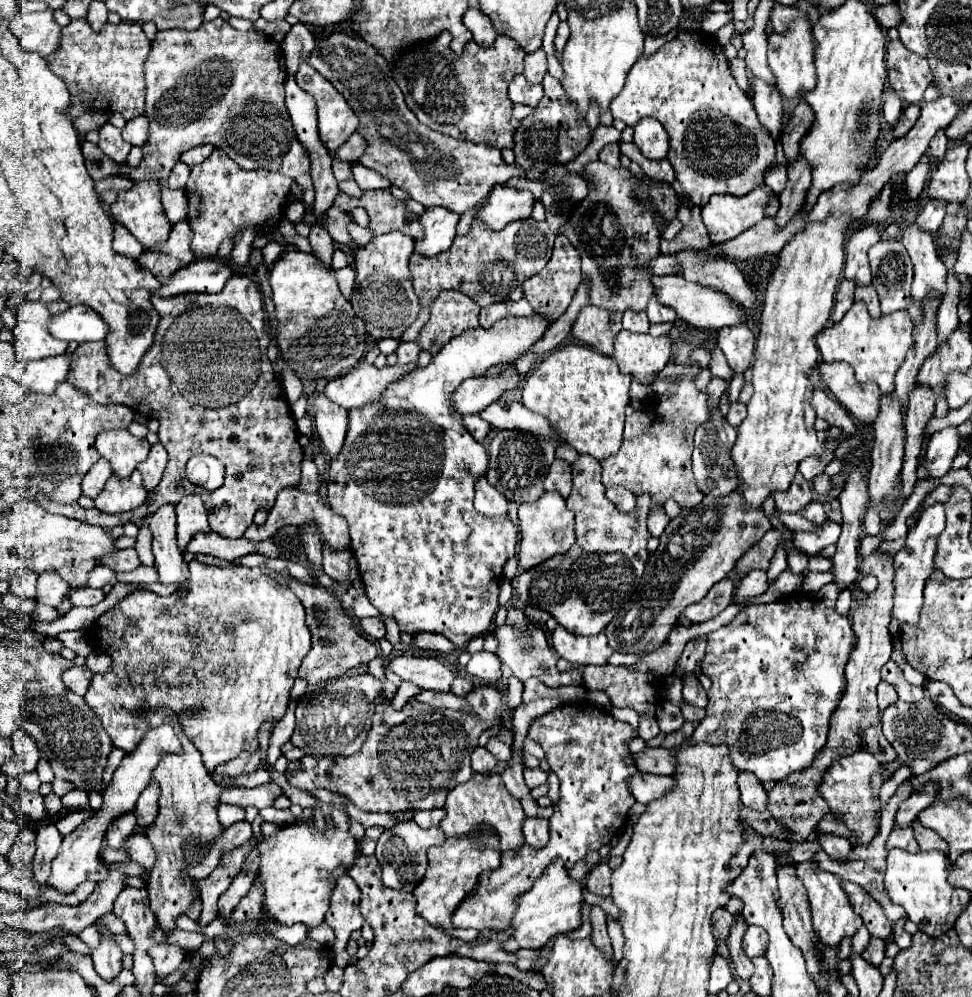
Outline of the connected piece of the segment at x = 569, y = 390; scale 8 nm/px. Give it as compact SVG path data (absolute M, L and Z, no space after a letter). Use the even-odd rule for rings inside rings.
M568 345L534 365L522 389L522 403L526 409L546 417L560 439L580 455L586 453L602 461L620 449L630 379L630 375L620 373L610 357L586 345Z

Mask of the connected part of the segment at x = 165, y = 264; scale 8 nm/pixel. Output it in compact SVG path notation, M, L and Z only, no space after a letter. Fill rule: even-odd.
M178 221L172 225L170 237L156 249L144 249L138 257L140 267L154 273L154 277L164 285L170 277L196 259L192 251L192 227L188 221Z

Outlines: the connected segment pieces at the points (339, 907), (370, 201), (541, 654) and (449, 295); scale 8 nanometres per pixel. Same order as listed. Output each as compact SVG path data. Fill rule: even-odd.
M342 875L338 879L332 891L332 897L330 897L330 909L326 915L326 923L336 933L336 939L332 945L334 965L346 967L350 963L350 957L346 953L346 943L352 931L364 925L364 917L360 913L360 889L356 887L356 883L352 883L350 875Z
M378 189L378 191L364 191L362 197L350 197L346 193L338 193L334 199L334 207L338 209L354 209L364 207L370 215L370 229L372 239L378 235L384 235L388 231L400 231L404 235L410 235L414 241L422 239L422 225L418 223L418 215L410 213L402 201L398 201L390 189Z
M510 609L508 617L506 617L506 623L502 627L496 627L492 631L492 635L498 639L496 655L500 657L500 661L504 661L512 669L512 673L520 681L536 677L550 687L566 685L564 673L560 673L556 669L556 655L550 651L550 647L546 643L546 631L542 629L542 625L536 625L536 623L528 621L526 615L520 609Z
M442 291L430 307L430 319L420 331L416 343L422 351L436 355L450 339L458 337L466 327L478 327L480 307L464 293Z

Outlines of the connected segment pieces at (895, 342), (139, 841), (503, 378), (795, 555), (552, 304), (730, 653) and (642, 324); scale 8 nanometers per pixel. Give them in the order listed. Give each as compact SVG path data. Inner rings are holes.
M856 301L850 311L842 317L842 321L828 325L822 329L816 337L816 345L822 353L822 361L832 363L832 361L844 361L854 369L856 381L866 383L874 381L882 395L890 395L894 391L894 375L904 361L906 351L912 347L912 329L914 323L908 315L908 311L902 313L892 313L892 315L882 315L880 319L870 317L866 303Z
M142 831L130 835L130 837L126 839L126 843L124 843L124 849L126 849L126 853L130 855L130 859L136 861L136 863L140 863L144 869L150 871L150 869L154 867L156 853L154 853L152 845L148 843L148 837L146 837Z
M514 365L504 367L498 375L490 377L474 377L466 379L460 389L452 395L454 407L462 415L478 415L484 407L498 401L506 391L512 391L520 385L522 375L516 371Z
M793 548L787 552L787 569L795 572L802 573L808 568L809 557L802 551Z
M560 235L556 237L554 243L554 253L552 259L548 261L548 265L544 267L544 271L540 271L538 275L534 275L532 279L528 279L524 283L524 297L526 301L532 305L532 309L540 315L548 315L550 321L556 321L570 305L574 291L578 289L578 285L582 283L582 269L580 269L580 255L578 251L572 247L572 243Z
M788 595L782 597L774 603L758 603L758 605L750 605L744 607L738 617L734 621L730 621L728 625L720 627L718 631L712 631L708 635L708 647L706 647L706 657L702 663L702 671L708 673L708 677L712 679L712 687L708 691L708 705L706 705L706 717L698 723L696 731L690 737L690 743L724 743L730 749L730 759L734 763L734 767L738 771L752 771L760 781L780 781L786 775L790 775L792 771L804 771L804 767L810 767L814 755L818 749L824 747L826 743L826 735L828 735L828 723L830 723L830 715L836 709L846 681L844 681L844 667L848 663L848 657L852 653L852 649L856 647L856 635L852 631L852 625L848 621L848 617L838 615L834 609L826 607L822 601L814 599L814 597L806 597L806 595ZM764 713L786 713L794 719L764 719Z
M626 311L622 321L624 321L624 329L626 329L626 331L632 331L632 333L648 333L650 323L648 323L646 313L642 313L642 315L634 315L632 311Z

